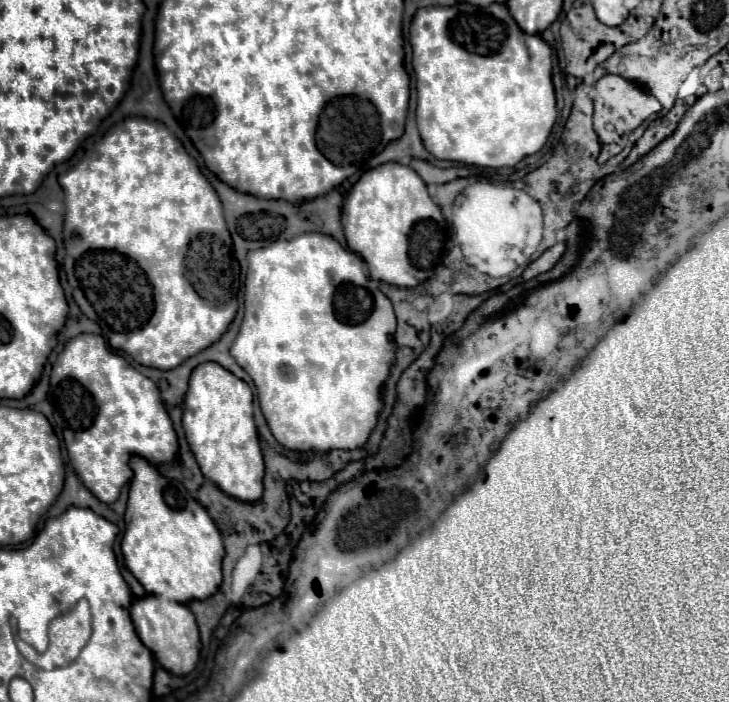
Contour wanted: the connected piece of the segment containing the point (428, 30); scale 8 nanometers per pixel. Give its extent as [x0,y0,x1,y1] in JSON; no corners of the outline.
[410,2,556,168]

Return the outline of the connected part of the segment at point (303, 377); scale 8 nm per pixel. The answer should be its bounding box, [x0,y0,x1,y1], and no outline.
[230,232,396,450]

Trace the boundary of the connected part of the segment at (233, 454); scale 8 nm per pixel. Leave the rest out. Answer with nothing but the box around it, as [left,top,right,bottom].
[182,362,264,502]

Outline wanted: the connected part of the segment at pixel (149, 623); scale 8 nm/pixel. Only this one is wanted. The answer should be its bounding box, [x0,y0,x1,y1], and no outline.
[130,594,200,674]

